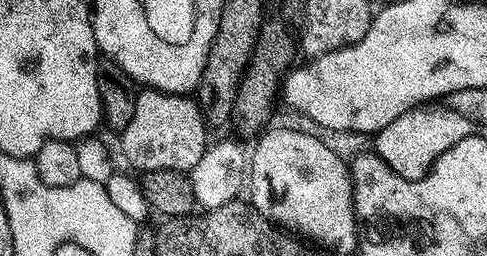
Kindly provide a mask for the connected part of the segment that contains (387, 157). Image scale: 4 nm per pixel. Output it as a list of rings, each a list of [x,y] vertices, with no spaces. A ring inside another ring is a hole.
[[[429,103],[424,107],[409,109],[402,117],[395,119],[395,123],[387,123],[387,127],[376,134],[375,152],[395,175],[408,181],[423,179],[443,151],[459,143],[459,139],[470,136],[471,122],[468,117],[451,107],[436,109],[435,106]]]

